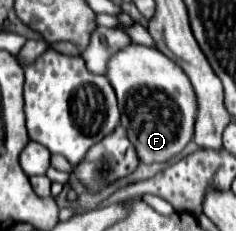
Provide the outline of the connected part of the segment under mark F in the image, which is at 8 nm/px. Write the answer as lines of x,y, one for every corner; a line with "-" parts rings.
128,45
108,61
106,77
118,95
120,125
126,129
140,163
168,163
184,151
194,137
196,93
172,59
152,47

